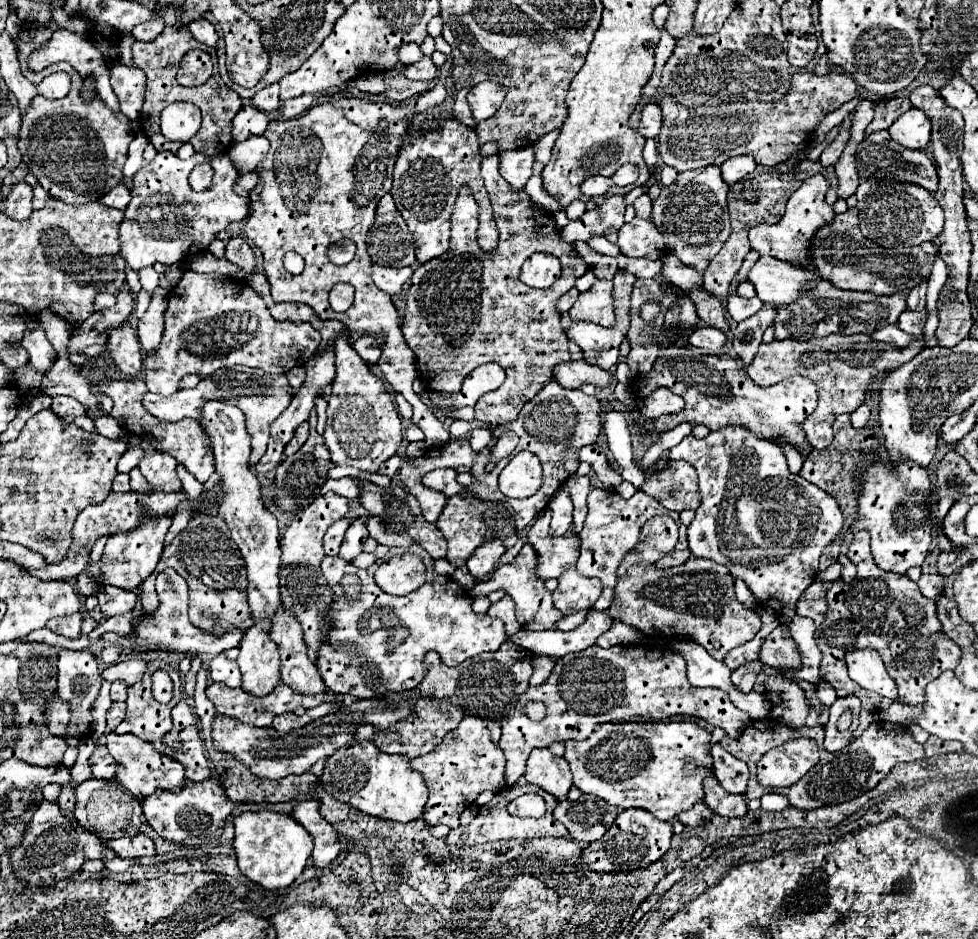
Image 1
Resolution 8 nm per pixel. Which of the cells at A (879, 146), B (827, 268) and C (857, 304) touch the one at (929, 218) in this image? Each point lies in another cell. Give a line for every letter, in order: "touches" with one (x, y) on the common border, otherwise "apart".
A: touches (900, 181)
B: touches (884, 246)
C: apart

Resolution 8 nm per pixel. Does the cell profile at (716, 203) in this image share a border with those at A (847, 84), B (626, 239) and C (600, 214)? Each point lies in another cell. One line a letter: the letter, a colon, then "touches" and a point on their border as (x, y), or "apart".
A: touches (699, 168)
B: touches (661, 234)
C: apart

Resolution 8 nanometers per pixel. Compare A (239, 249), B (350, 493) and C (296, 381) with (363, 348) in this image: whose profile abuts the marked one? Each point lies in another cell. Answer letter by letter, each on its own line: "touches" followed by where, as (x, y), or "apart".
A: apart
B: apart
C: apart

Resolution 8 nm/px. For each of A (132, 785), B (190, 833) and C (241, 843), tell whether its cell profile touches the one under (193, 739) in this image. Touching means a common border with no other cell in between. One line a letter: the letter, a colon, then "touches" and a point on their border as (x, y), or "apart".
A: touches (183, 767)
B: touches (197, 781)
C: apart

